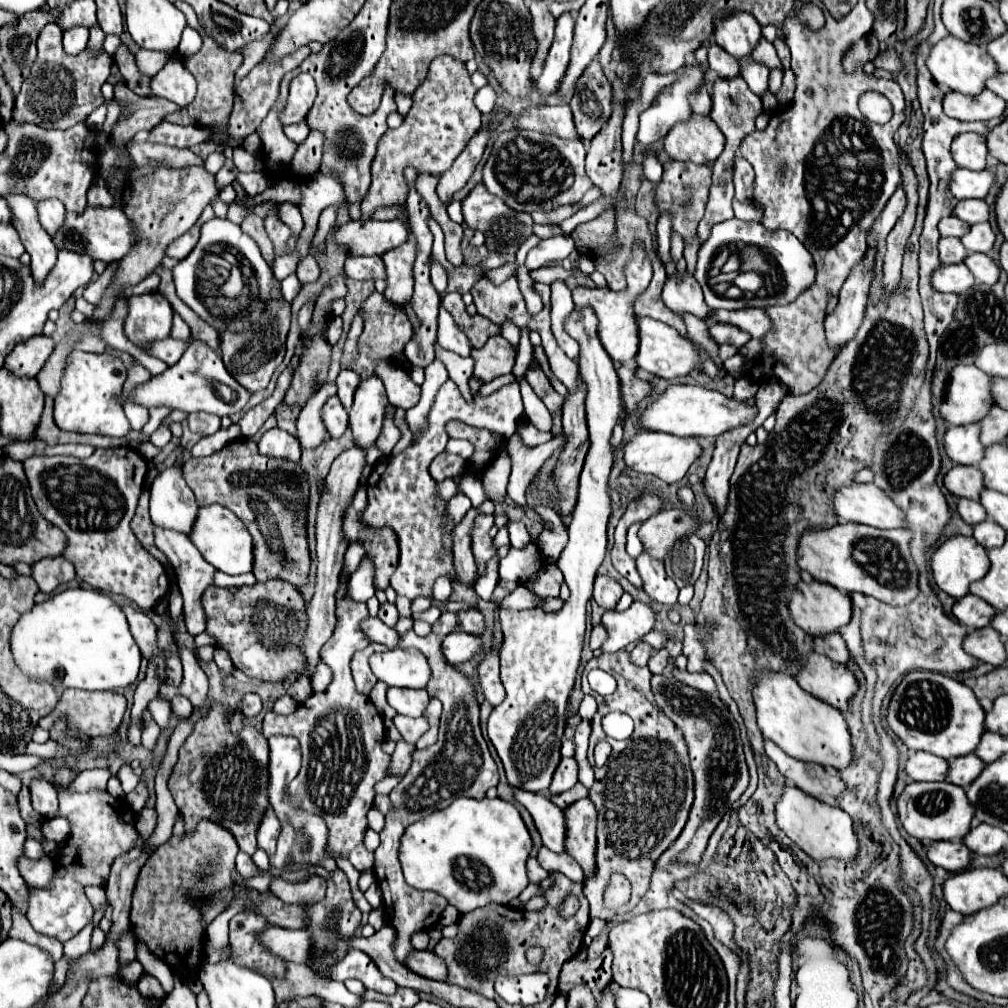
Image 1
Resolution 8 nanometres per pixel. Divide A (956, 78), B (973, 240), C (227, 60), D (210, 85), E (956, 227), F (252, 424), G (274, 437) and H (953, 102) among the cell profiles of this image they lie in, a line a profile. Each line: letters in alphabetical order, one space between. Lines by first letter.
A
B
C D
E
F
G
H

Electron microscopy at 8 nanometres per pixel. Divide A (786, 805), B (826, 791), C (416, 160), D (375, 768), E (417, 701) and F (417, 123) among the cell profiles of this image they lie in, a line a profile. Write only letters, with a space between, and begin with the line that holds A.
A
B
C F
D
E

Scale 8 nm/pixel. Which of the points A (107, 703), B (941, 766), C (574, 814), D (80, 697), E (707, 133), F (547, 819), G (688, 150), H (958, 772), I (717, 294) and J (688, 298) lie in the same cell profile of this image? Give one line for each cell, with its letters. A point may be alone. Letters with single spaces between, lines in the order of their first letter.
A D
B
C
E G
F
H
I
J

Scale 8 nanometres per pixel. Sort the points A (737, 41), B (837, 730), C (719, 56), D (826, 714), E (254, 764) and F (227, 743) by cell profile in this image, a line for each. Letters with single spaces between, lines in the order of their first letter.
A
B D
C
E F

